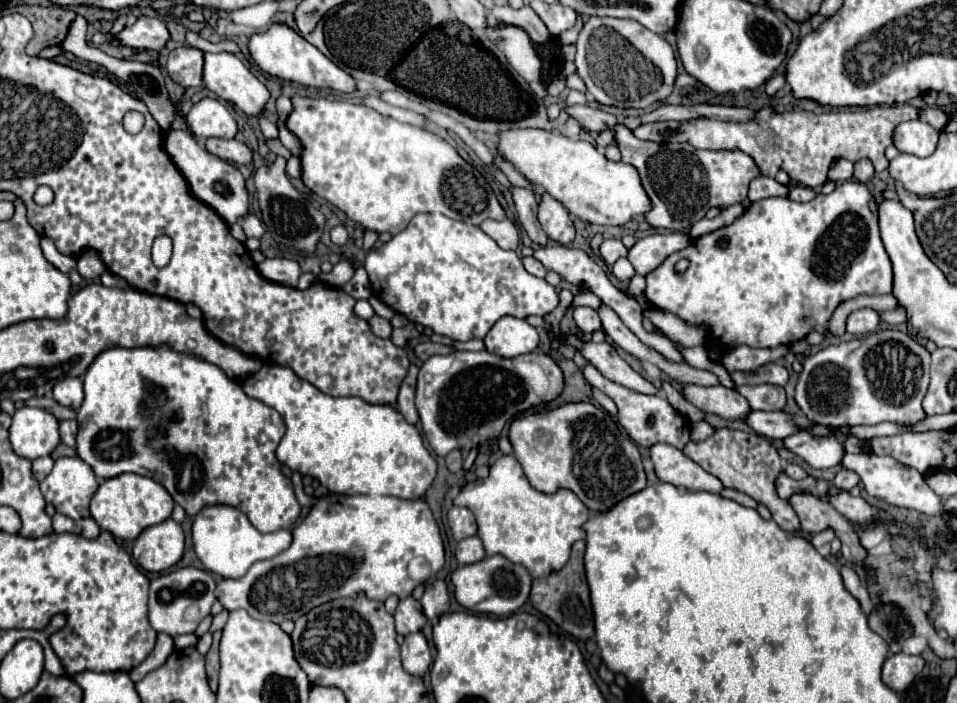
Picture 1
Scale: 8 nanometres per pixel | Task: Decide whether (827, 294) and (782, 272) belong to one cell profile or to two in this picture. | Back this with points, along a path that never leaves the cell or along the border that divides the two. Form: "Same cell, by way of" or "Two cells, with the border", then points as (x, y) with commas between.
Same cell, by way of (811, 293), (799, 282)

